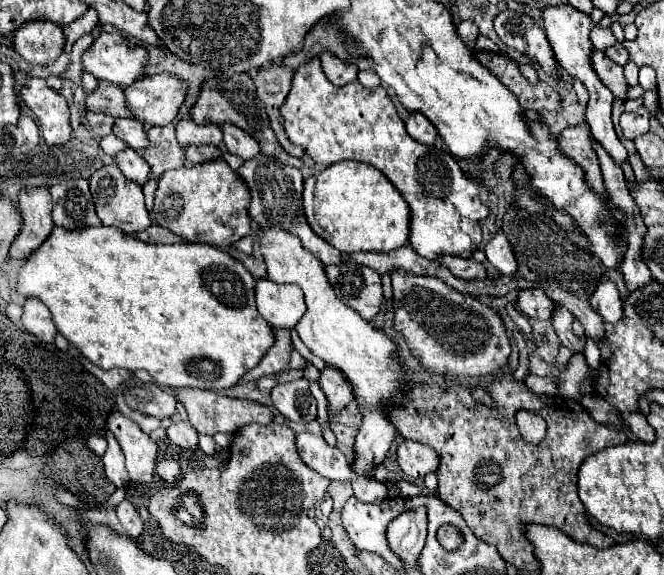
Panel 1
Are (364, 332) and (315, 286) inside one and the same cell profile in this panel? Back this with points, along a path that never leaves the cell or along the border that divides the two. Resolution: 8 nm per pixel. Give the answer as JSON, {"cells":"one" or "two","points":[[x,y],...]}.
{"cells":"one","points":[[335,316]]}

